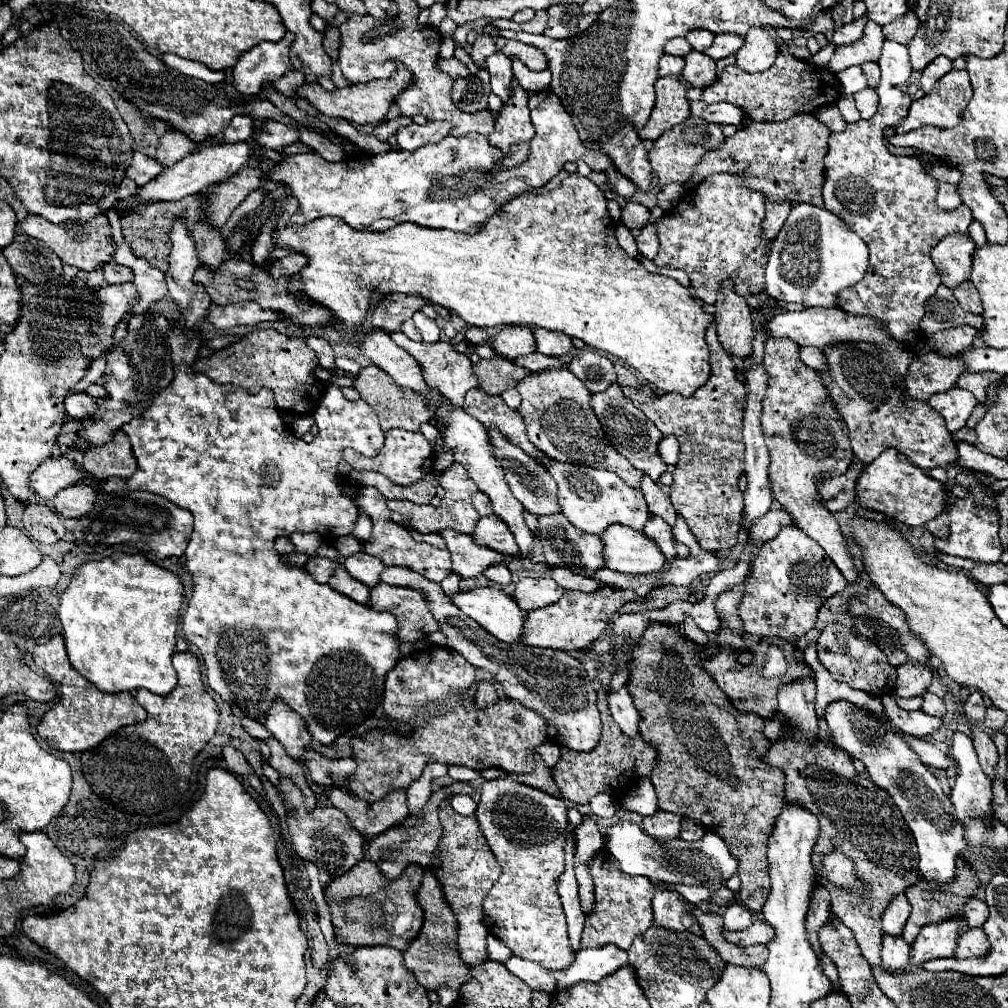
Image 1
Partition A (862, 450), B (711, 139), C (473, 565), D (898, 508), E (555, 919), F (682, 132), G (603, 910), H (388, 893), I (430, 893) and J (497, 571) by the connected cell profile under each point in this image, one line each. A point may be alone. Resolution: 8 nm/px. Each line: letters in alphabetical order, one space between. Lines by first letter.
A
B F
C
D
E
G
H
I
J

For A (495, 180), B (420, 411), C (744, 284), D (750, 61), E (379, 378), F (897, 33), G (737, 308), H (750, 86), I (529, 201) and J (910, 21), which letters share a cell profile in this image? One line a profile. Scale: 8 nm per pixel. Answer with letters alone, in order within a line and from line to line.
A
B E
C
D
F J
G
H
I

